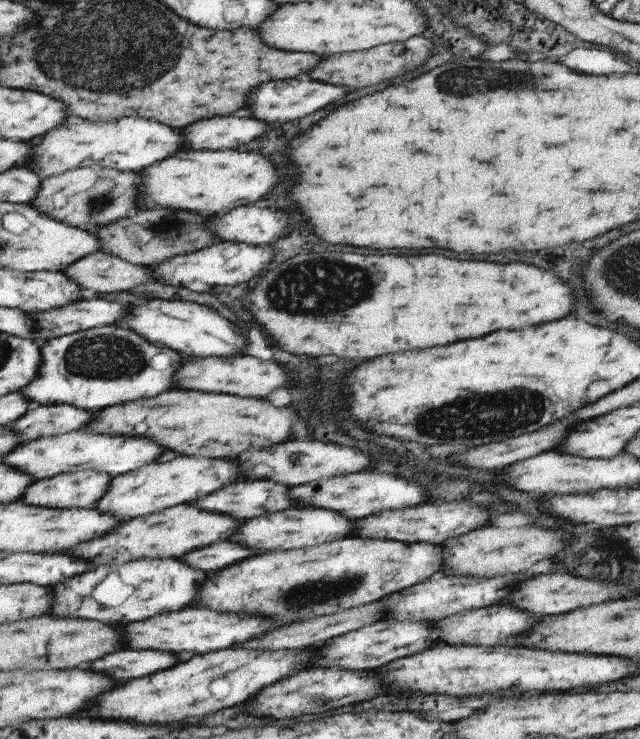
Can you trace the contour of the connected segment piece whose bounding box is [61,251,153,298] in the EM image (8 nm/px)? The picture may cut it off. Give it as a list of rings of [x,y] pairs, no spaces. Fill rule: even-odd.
[[[101,251],[65,266],[61,274],[75,282],[80,289],[93,290],[97,294],[123,292],[127,298],[133,286],[141,285],[153,276],[150,268],[125,262]]]

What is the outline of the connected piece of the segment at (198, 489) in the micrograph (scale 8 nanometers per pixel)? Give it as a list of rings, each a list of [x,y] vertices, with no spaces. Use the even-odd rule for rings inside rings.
[[[183,455],[169,462],[145,464],[141,468],[117,474],[109,480],[105,494],[91,508],[115,516],[117,520],[126,521],[142,517],[180,504],[185,504],[203,498],[223,486],[233,484],[239,479],[239,466],[227,458],[197,458],[193,455]]]

